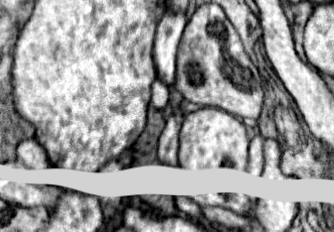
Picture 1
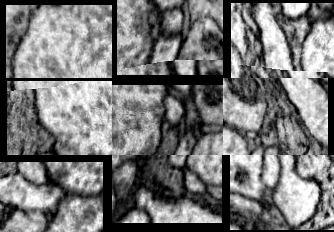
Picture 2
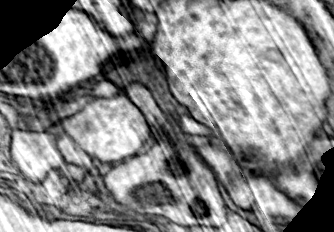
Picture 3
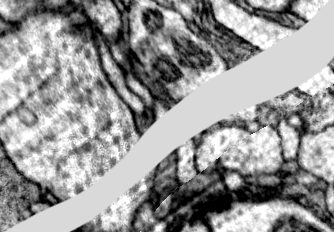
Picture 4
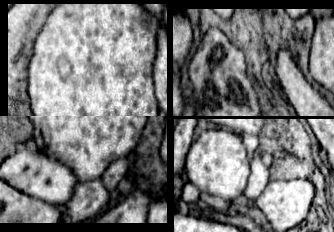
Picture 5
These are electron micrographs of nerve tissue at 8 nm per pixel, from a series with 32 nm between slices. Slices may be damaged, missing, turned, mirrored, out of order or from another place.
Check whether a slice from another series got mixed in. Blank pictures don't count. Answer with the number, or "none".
none

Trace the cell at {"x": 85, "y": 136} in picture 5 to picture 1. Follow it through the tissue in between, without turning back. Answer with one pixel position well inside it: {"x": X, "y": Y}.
{"x": 82, "y": 72}

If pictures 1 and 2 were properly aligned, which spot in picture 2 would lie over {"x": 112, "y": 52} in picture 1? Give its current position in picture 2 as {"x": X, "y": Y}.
{"x": 105, "y": 71}

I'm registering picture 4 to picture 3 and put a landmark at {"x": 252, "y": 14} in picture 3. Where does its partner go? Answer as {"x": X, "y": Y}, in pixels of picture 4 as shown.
{"x": 29, "y": 162}

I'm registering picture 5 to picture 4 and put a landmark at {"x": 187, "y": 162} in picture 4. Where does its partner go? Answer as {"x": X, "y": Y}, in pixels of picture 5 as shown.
{"x": 179, "y": 152}

